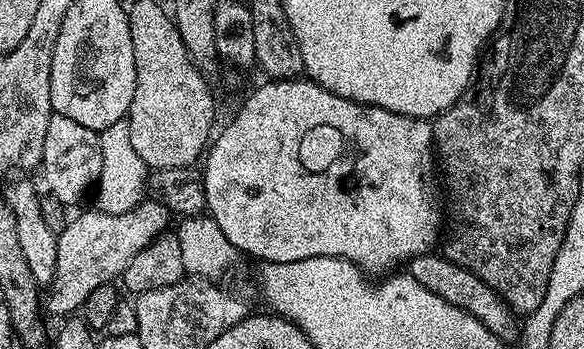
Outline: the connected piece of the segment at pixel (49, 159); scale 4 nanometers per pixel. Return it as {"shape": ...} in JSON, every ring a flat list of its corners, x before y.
{"shape":[[52,116,47,123,47,139,43,139,43,159,39,173,45,176,45,185,53,192,57,201,73,205,85,197,85,192,98,184,103,167,103,151,100,147,98,130,82,127,75,119]]}

